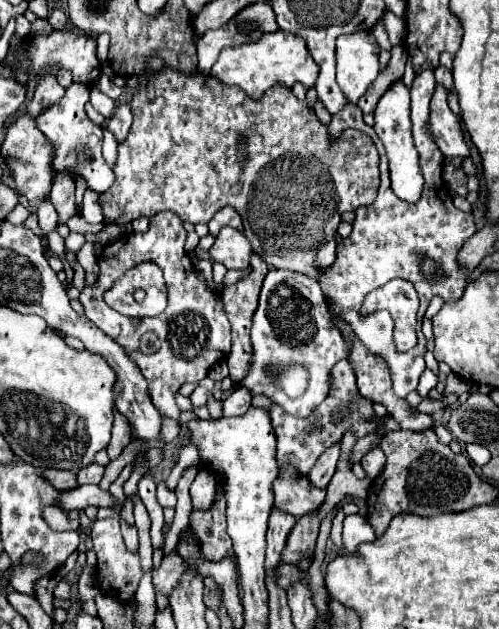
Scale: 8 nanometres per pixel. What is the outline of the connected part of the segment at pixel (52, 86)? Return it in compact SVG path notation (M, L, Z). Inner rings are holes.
M51 73L43 75L37 83L33 101L27 105L27 113L37 119L45 109L49 109L49 105L55 105L63 95L65 95L65 89L57 83L57 79Z

